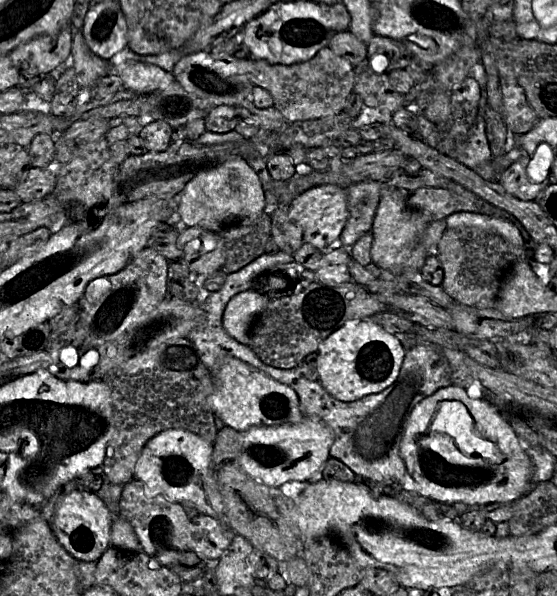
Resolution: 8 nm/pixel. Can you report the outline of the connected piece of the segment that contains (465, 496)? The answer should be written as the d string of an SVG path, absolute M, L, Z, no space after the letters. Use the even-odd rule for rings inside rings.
M458 386L440 388L416 404L406 421L399 452L414 483L414 491L408 492L417 492L437 503L510 504L532 485L531 459L510 423L489 401L470 397L465 388Z

